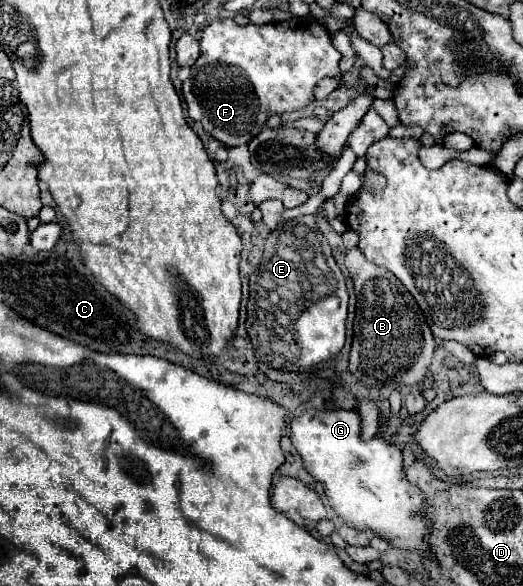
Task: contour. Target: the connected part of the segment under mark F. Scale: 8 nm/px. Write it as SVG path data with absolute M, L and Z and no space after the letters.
M231 18L215 20L201 32L201 56L191 66L189 78L183 82L183 96L189 108L189 118L199 120L203 128L223 146L249 144L261 132L267 118L273 114L295 112L313 100L313 90L321 78L341 78L341 52L331 44L329 30L317 18L289 18L263 26L239 26Z

